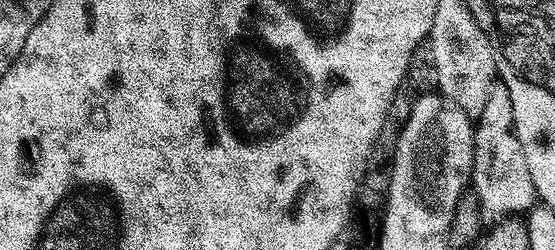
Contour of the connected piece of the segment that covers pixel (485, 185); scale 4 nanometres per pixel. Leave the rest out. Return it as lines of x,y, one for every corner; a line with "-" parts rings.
500,82
491,86
491,94
487,94
487,106
483,106
483,114
475,120
471,192
478,200
485,222
528,213
537,200
535,182
531,182
531,170
527,170
523,146
513,129
511,94
507,94
507,86

